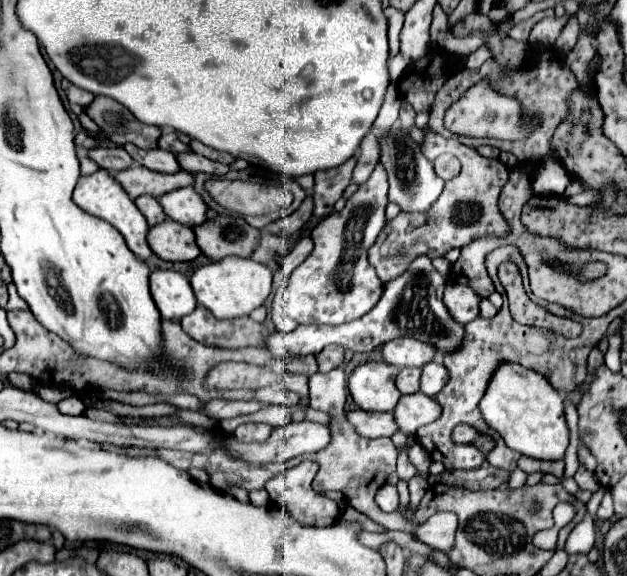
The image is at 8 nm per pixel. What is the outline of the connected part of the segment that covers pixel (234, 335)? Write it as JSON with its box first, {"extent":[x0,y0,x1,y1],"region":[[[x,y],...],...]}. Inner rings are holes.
{"extent":[180,306,270,348],"region":[[[204,306],[180,320],[182,330],[196,342],[220,346],[220,348],[244,348],[244,346],[262,346],[266,334],[270,334],[264,324],[250,320],[248,316],[218,320]]]}

